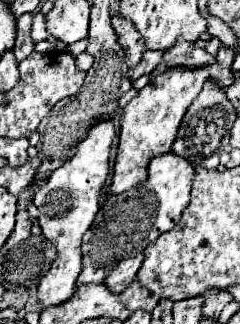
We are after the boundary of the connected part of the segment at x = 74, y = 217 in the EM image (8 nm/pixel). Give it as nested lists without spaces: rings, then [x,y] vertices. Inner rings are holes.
[[[110,120],[96,124],[90,130],[88,138],[84,142],[80,142],[74,158],[66,160],[58,170],[54,170],[52,176],[48,178],[48,182],[36,192],[34,204],[40,210],[38,220],[40,220],[42,234],[56,248],[56,258],[38,286],[38,298],[40,298],[42,308],[66,302],[74,294],[76,278],[82,270],[80,244],[82,244],[84,232],[92,226],[96,212],[100,208],[98,198],[100,198],[100,192],[108,178],[108,168],[110,168],[108,156],[110,156],[112,138],[114,138],[114,124]]]

